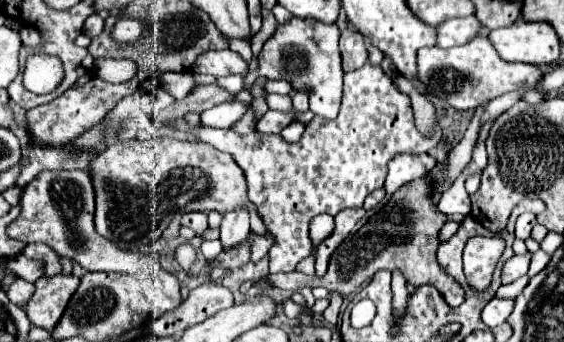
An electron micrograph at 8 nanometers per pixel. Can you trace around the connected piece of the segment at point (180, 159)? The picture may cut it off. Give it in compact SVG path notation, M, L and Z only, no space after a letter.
M130 139L118 141L112 147L106 147L94 161L90 169L90 177L96 191L96 231L118 245L118 249L126 251L142 251L142 247L154 243L162 231L170 225L170 221L180 213L190 211L220 211L228 213L236 207L250 209L251 230L264 235L266 227L258 216L256 207L248 201L246 195L246 177L236 161L210 145L198 141L176 141L176 139Z

